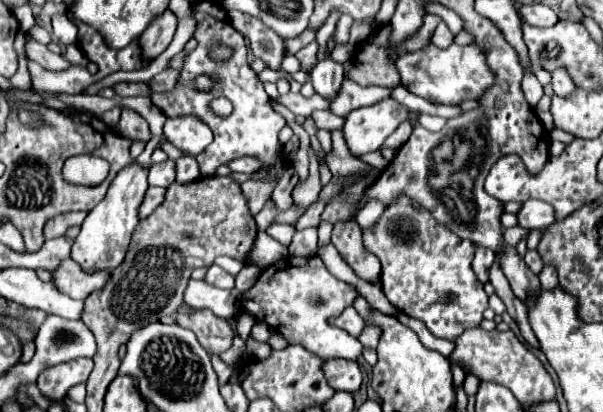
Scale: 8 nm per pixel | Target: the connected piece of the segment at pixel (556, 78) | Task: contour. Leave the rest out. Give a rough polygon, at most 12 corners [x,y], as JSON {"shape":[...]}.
{"shape":[[566,69],[552,71],[556,95],[570,95],[576,89]]}

